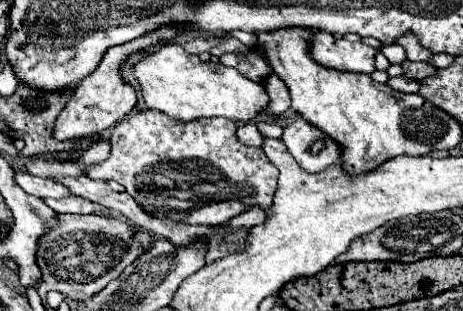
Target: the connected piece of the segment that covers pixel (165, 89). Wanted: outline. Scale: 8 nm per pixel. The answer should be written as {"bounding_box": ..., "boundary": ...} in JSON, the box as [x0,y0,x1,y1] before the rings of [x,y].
{"bounding_box":[135,45,269,123],"boundary":[[[165,45],[135,67],[135,77],[141,85],[147,107],[159,109],[173,119],[193,121],[201,117],[227,117],[247,123],[263,113],[269,105],[269,95],[261,83],[249,81],[237,69],[221,63],[205,63],[197,55],[187,53],[181,45]]]}

